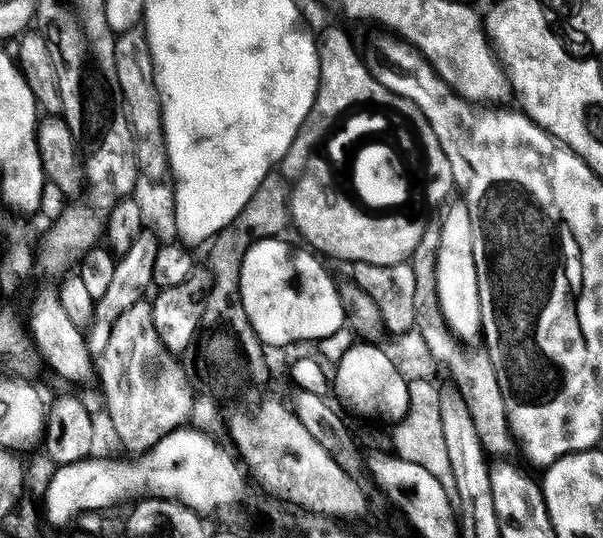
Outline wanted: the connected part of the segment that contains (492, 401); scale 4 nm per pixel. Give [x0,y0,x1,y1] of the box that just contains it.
[411,220,515,445]

